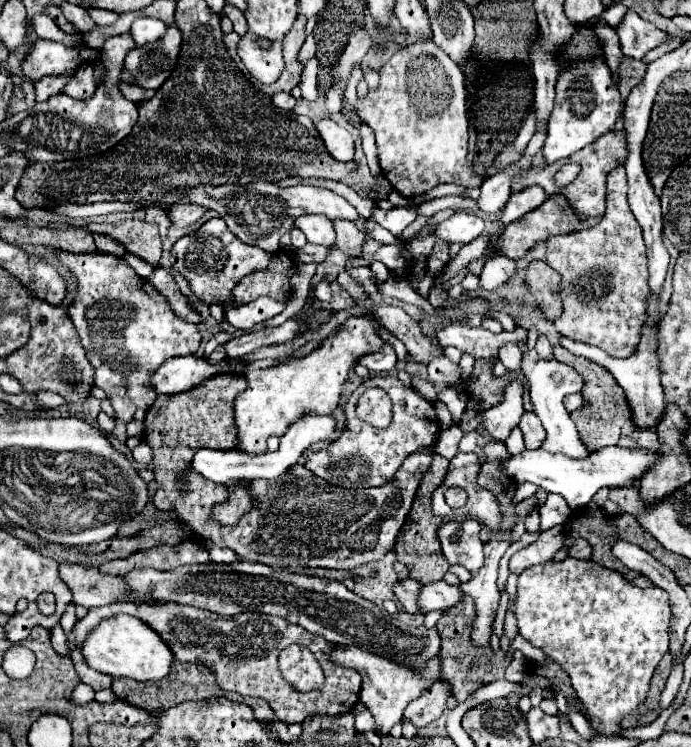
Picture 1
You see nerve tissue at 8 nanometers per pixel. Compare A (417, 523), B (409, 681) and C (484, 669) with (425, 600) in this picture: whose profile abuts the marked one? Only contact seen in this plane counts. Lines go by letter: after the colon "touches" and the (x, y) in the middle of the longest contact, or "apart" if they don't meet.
A: touches (432, 582)
B: apart
C: touches (455, 605)

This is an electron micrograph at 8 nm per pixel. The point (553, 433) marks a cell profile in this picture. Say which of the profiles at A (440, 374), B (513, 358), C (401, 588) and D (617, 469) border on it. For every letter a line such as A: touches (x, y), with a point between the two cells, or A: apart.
A: apart
B: touches (521, 358)
C: apart
D: touches (563, 455)

